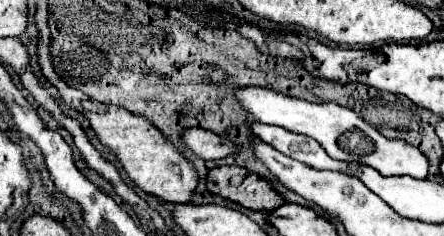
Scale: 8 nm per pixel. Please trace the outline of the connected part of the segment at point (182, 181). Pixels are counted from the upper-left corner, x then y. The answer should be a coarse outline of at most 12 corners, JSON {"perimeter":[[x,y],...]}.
{"perimeter":[[49,59],[45,79],[89,119],[101,145],[117,155],[145,193],[189,203],[197,171],[159,129],[123,107],[99,103],[65,85]]}

